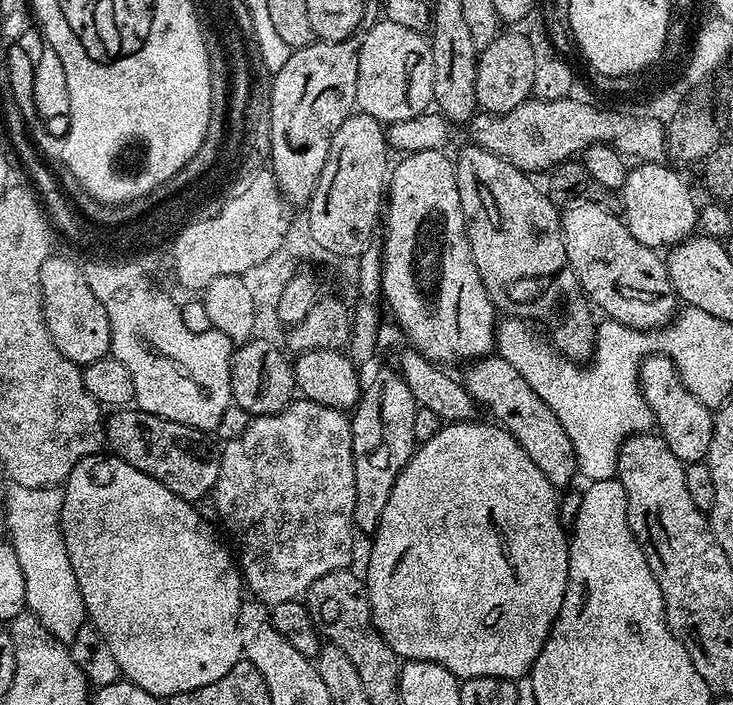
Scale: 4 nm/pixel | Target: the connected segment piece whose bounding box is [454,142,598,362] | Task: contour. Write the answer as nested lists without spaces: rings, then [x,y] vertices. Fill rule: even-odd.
[[[468,142],[465,148],[461,150],[457,156],[454,156],[456,165],[456,181],[458,182],[458,198],[462,202],[462,214],[464,215],[464,225],[466,226],[466,234],[470,242],[470,250],[474,258],[474,266],[478,270],[478,278],[482,278],[482,286],[486,286],[486,292],[490,294],[492,305],[508,318],[523,318],[525,321],[541,320],[546,327],[552,331],[550,337],[551,343],[554,345],[561,357],[571,358],[577,362],[591,361],[592,353],[596,351],[596,330],[598,327],[597,317],[592,317],[594,313],[593,305],[587,296],[580,289],[580,284],[576,280],[575,272],[568,264],[566,246],[561,236],[561,209],[552,203],[552,199],[548,196],[547,191],[543,187],[540,188],[535,184],[533,177],[522,169],[515,168],[510,162],[496,156],[492,152],[488,152],[479,145]]]

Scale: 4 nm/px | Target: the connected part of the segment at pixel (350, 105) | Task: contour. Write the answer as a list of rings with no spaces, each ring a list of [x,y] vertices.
[[[355,32],[344,40],[318,40],[306,47],[295,49],[288,62],[273,75],[270,170],[281,196],[289,205],[307,205],[309,198],[312,197],[314,186],[321,176],[322,167],[325,166],[334,133],[355,109],[361,38],[362,34]]]

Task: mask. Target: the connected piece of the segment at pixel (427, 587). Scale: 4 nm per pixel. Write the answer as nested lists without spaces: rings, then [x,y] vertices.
[[[445,423],[438,434],[423,441],[413,452],[410,462],[406,462],[402,474],[398,474],[398,482],[394,482],[394,490],[390,490],[390,502],[386,502],[386,510],[382,510],[382,518],[371,537],[373,540],[372,549],[368,552],[366,587],[373,624],[401,661],[434,662],[439,667],[450,670],[453,677],[464,680],[475,676],[497,676],[517,681],[531,673],[532,663],[538,658],[558,618],[558,610],[562,610],[562,598],[566,594],[568,581],[568,536],[560,524],[557,489],[552,487],[546,474],[542,474],[542,470],[538,470],[538,466],[530,462],[530,454],[526,454],[526,450],[522,450],[515,438],[499,424],[480,423]]]

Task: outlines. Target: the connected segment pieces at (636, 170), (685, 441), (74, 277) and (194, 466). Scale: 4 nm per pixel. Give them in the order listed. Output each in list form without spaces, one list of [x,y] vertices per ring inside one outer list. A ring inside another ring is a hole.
[[[641,161],[629,169],[625,184],[620,189],[624,221],[632,236],[646,247],[655,250],[669,248],[688,239],[697,229],[698,204],[695,204],[689,186],[677,172],[664,162]]]
[[[657,354],[648,357],[640,365],[640,393],[650,406],[655,427],[659,435],[664,437],[666,446],[670,446],[670,450],[674,450],[674,454],[686,466],[701,463],[710,450],[714,434],[714,412],[694,394],[690,394],[690,390],[682,382],[680,371],[668,358]]]
[[[48,256],[46,262],[42,262],[40,285],[44,321],[54,346],[58,346],[63,356],[70,358],[70,362],[83,366],[98,362],[111,353],[110,318],[106,318],[106,310],[102,310],[102,302],[94,298],[94,290],[90,290],[86,283],[86,274],[79,263],[76,265],[68,256]]]
[[[135,406],[113,411],[106,420],[106,444],[111,455],[134,466],[134,470],[142,470],[142,474],[150,474],[150,478],[162,482],[166,490],[189,502],[197,502],[207,492],[209,495],[218,482],[220,452],[208,439],[197,428],[141,412]]]

